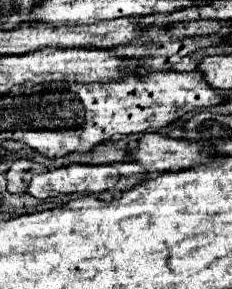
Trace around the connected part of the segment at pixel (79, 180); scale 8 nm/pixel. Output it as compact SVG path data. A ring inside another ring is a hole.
M65 165L35 175L27 193L37 199L57 197L61 193L101 193L113 189L119 175L105 175L103 165Z

